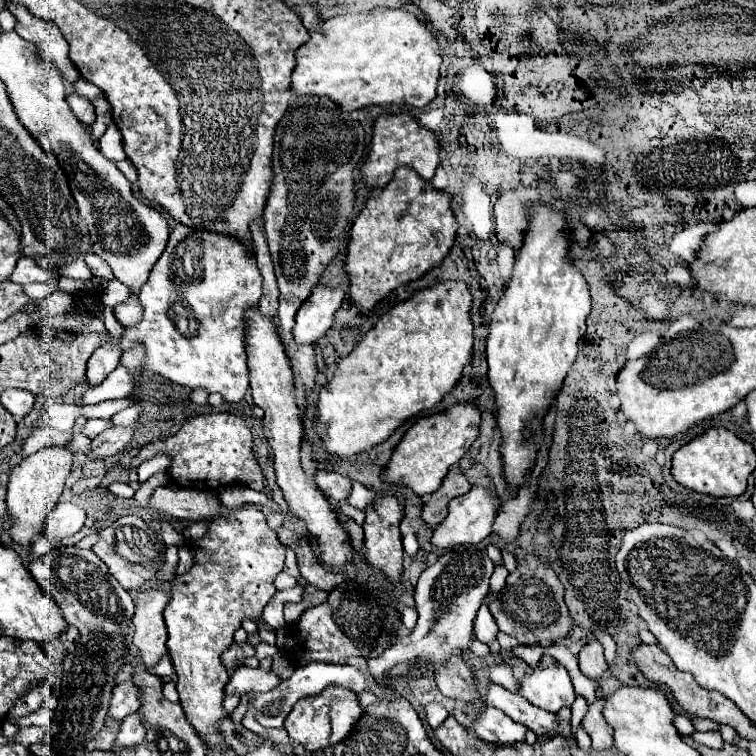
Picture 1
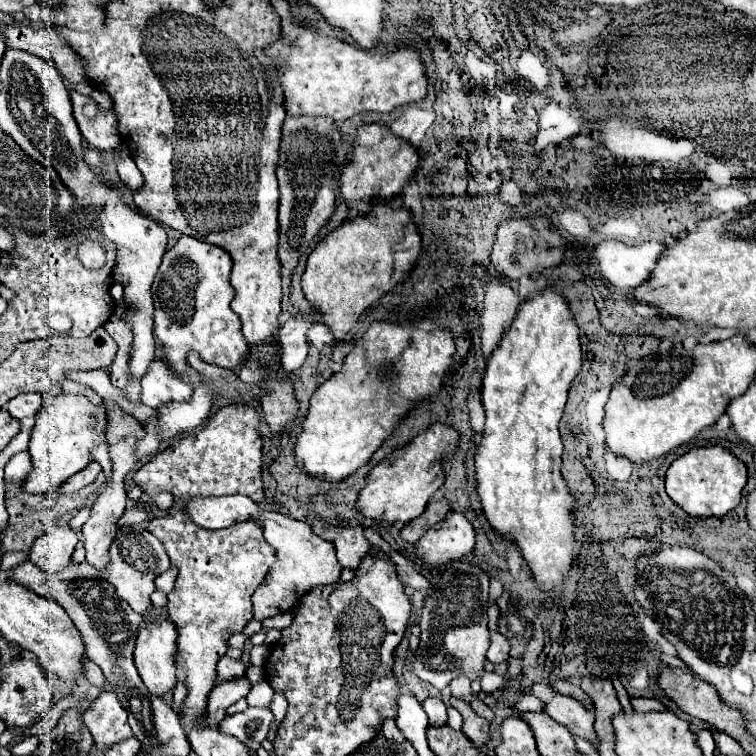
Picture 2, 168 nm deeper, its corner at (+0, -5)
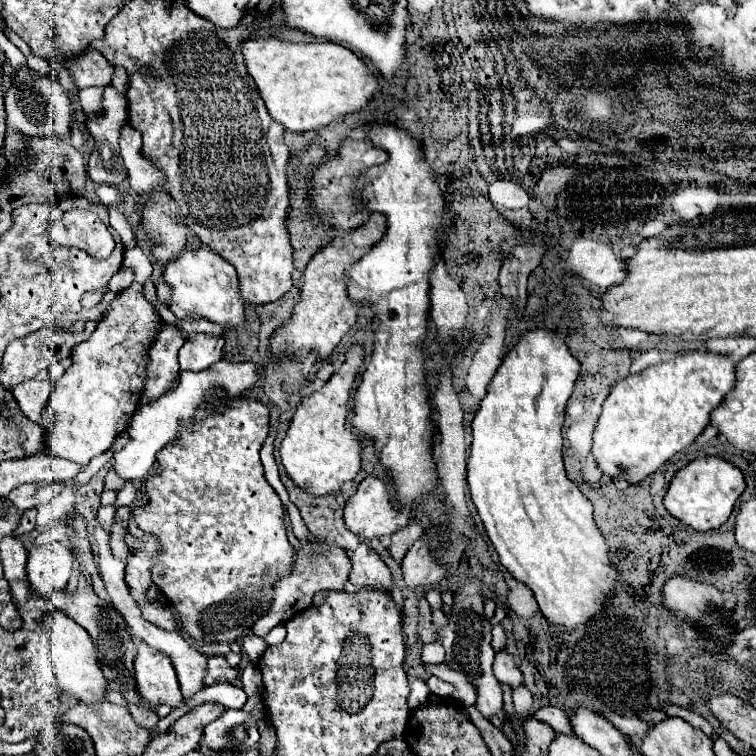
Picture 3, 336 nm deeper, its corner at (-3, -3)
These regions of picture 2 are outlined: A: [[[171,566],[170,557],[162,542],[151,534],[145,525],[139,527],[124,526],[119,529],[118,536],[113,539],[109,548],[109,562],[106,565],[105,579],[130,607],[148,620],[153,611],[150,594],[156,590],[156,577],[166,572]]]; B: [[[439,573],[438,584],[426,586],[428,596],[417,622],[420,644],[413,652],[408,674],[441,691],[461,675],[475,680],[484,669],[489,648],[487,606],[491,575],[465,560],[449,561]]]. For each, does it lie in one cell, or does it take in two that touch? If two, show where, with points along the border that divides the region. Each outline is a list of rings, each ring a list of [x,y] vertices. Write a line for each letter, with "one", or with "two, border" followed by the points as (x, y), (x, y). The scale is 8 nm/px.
A: one
B: one

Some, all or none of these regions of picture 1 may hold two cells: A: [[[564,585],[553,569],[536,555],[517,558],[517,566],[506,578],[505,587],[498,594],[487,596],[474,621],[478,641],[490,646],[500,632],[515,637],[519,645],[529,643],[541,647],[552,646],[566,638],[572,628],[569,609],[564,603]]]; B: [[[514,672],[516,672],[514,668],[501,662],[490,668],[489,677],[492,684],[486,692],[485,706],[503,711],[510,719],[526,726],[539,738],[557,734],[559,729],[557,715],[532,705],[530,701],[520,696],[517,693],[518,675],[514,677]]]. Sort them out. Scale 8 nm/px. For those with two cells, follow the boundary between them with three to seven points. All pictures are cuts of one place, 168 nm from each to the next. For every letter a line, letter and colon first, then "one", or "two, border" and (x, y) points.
A: two, border (486, 603), (493, 617), (499, 630)
B: two, border (492, 682), (500, 684), (516, 693)

